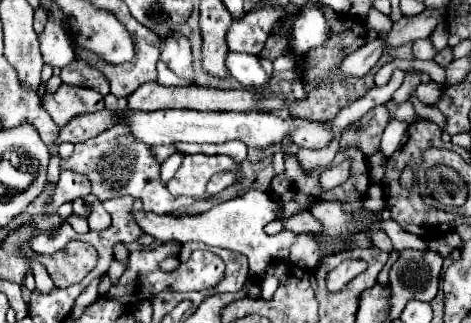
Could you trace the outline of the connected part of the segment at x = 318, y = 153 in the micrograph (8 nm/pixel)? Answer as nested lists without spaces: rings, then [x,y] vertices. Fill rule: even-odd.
[[[334,137],[324,149],[312,149],[312,151],[310,149],[300,149],[296,157],[304,165],[306,171],[312,171],[316,167],[326,167],[334,159],[334,155],[338,151],[338,145],[340,145],[340,141],[336,141],[336,137]]]

